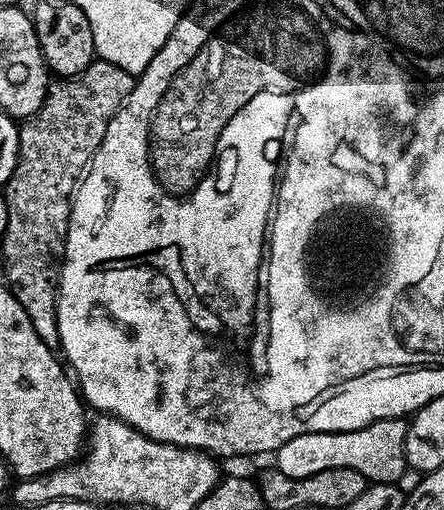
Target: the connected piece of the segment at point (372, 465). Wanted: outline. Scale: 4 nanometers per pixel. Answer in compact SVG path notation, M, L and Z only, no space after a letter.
M383 418L379 422L370 422L365 428L357 428L349 432L313 432L293 436L293 440L285 440L279 450L274 451L274 469L285 472L285 476L300 478L313 476L313 472L325 472L325 468L353 468L367 478L368 483L390 482L398 483L403 473L408 473L407 457L405 456L405 436L407 422L403 418Z

